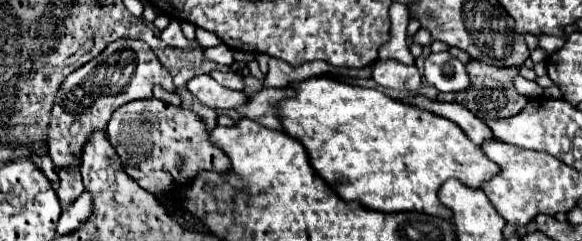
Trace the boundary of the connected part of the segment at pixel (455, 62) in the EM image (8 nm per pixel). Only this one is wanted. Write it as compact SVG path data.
M449 51L431 53L425 59L425 79L437 91L465 91L469 87L469 75L465 65Z

